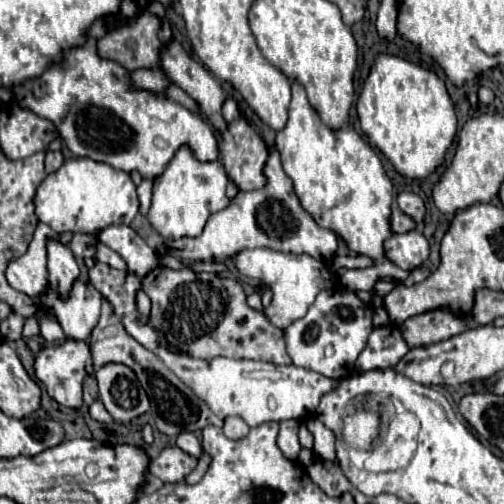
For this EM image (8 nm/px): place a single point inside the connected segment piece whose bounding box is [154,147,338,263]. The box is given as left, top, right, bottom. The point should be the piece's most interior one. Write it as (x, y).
(272, 217)

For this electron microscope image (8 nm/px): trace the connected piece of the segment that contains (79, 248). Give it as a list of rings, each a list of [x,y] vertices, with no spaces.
[[[74,233],[72,241],[70,241],[70,249],[76,257],[80,259],[94,259],[96,255],[96,237],[88,235],[88,233]]]

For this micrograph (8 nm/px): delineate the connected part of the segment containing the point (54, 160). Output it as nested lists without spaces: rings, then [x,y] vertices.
[[[48,151],[46,153],[46,173],[54,173],[62,167],[64,163],[64,157],[60,151]]]

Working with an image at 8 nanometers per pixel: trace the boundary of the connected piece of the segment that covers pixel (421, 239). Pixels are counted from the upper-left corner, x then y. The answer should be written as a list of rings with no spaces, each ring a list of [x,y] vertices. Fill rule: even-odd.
[[[414,229],[400,235],[394,233],[390,239],[384,241],[384,251],[386,251],[386,259],[396,263],[400,269],[412,271],[426,261],[430,247],[426,237]]]

